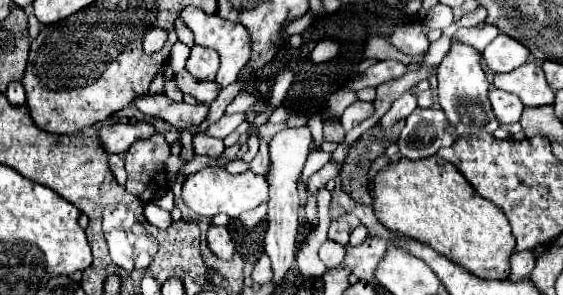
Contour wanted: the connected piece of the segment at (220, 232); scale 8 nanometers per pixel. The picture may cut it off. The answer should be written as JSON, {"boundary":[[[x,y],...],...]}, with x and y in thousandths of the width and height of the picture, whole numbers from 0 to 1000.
{"boundary":[[[373,769],[369,790],[366,790],[366,817],[369,817],[369,837],[373,851],[394,878],[394,885],[405,885],[416,871],[419,858],[419,837],[416,837],[416,817],[409,810],[405,797],[405,776],[401,769]]]}

